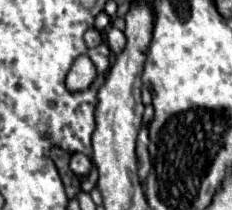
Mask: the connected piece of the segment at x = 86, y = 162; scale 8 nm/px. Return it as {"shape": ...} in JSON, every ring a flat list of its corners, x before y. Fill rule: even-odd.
{"shape":[[72,156,70,160,70,170,76,174,76,176,82,176,82,174,88,174,92,168,92,162,88,156]]}

